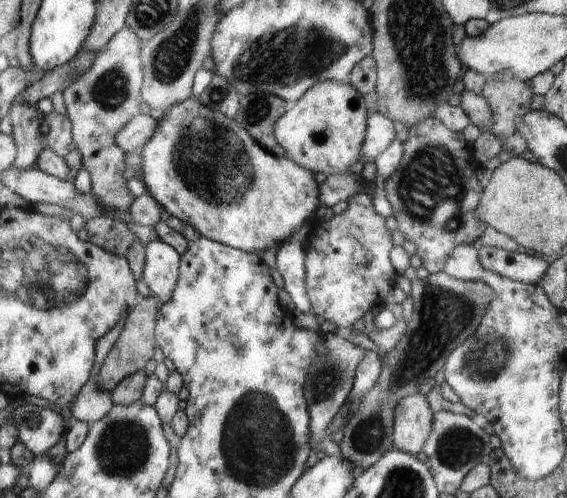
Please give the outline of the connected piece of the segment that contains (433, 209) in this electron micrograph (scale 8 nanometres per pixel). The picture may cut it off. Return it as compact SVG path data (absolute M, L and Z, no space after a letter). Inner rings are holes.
M435 116L410 127L405 153L397 169L385 178L383 189L399 224L398 230L415 243L422 266L430 274L443 272L451 253L461 243L473 243L488 225L475 217L480 205L481 185L475 177L480 163L469 151L461 132L453 132Z

